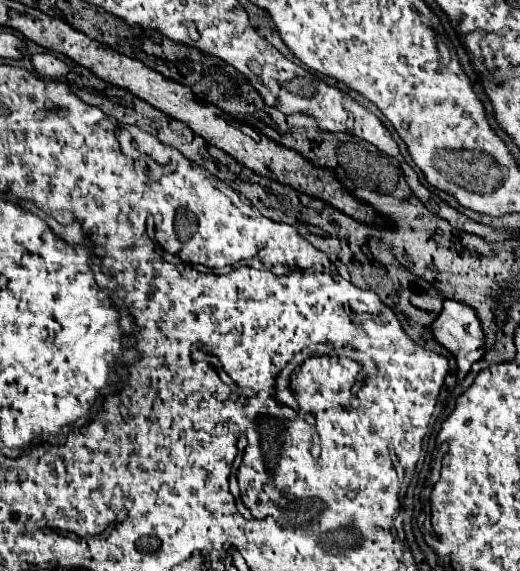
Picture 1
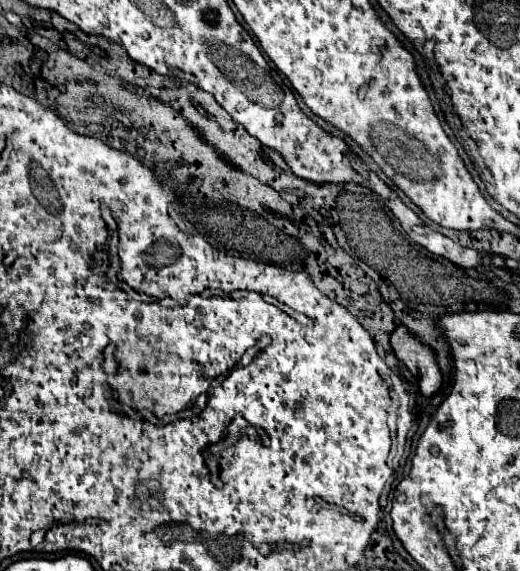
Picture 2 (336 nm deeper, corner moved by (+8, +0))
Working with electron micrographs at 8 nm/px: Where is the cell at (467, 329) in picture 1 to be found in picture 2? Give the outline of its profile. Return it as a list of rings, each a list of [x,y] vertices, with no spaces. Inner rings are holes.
[[[397,326],[389,338],[391,348],[397,356],[397,360],[417,378],[419,382],[419,392],[425,398],[431,398],[439,388],[441,388],[441,372],[437,368],[437,358],[435,354],[415,340],[405,326]]]

